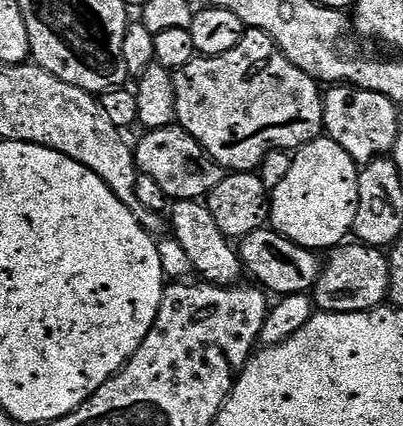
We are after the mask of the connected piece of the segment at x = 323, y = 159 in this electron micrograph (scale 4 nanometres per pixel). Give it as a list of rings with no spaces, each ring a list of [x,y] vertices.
[[[327,137],[312,139],[293,155],[287,178],[271,193],[272,230],[314,253],[342,246],[350,238],[359,205],[358,174],[359,164],[339,144]]]

